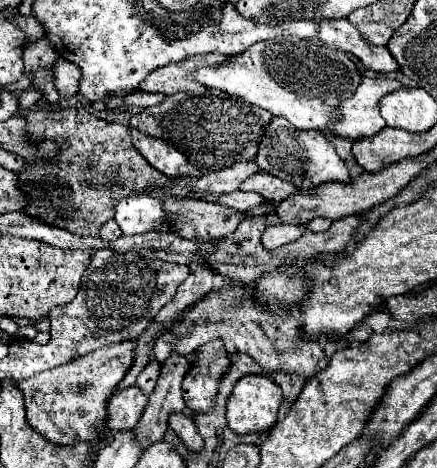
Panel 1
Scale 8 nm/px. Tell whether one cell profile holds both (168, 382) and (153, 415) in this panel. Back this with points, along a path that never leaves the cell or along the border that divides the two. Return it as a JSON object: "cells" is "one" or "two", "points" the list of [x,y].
{"cells":"one","points":[[158,398]]}

